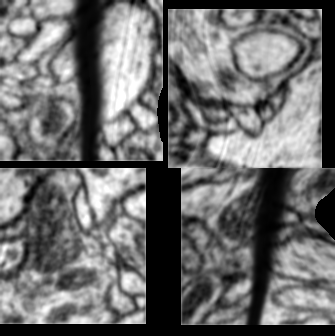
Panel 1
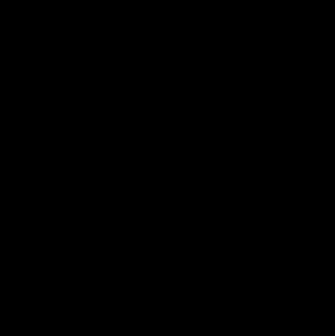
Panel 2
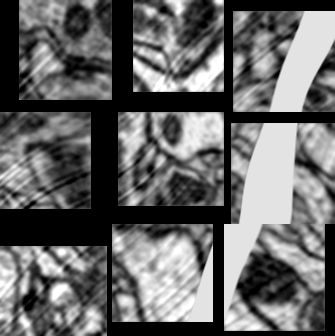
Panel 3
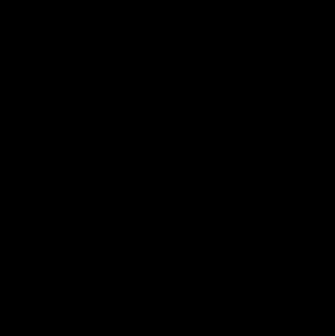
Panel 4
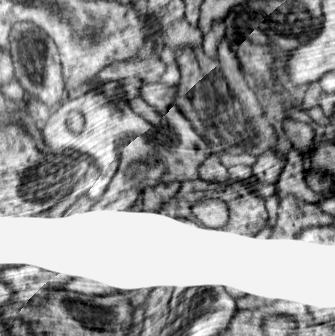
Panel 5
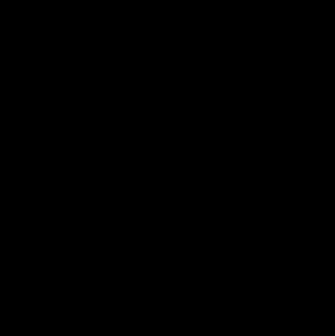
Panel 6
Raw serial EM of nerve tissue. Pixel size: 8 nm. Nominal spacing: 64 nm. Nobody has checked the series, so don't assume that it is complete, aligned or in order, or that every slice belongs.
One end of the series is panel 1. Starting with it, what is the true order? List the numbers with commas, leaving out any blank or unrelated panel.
1, 3, 5

